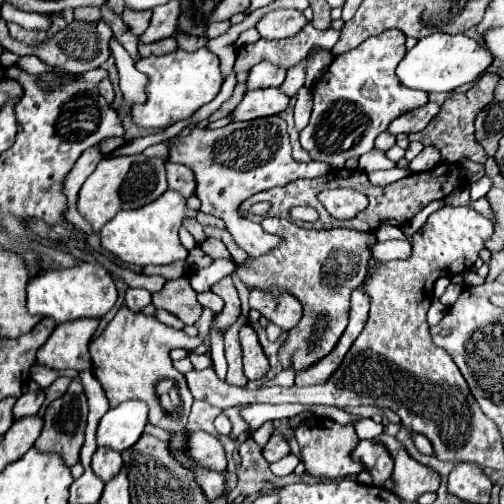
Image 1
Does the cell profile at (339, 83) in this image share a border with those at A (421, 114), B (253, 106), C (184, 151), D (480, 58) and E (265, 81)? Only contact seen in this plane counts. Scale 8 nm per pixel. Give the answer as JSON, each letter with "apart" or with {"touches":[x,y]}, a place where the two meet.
{"A":{"touches":[405,112]},"B":"apart","C":{"touches":[323,162]},"D":{"touches":[401,82]},"E":"apart"}

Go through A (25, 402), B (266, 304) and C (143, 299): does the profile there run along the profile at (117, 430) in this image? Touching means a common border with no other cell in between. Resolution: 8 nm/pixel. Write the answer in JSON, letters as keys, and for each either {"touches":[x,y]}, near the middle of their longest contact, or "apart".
{"A":"apart","B":"apart","C":"apart"}

